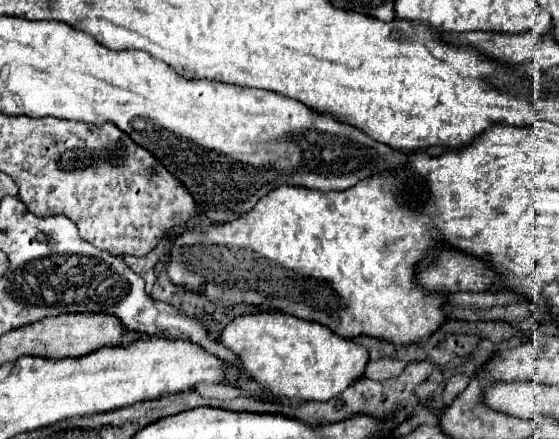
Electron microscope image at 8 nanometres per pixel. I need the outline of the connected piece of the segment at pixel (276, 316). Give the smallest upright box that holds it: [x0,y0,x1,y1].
[219,313,369,401]

